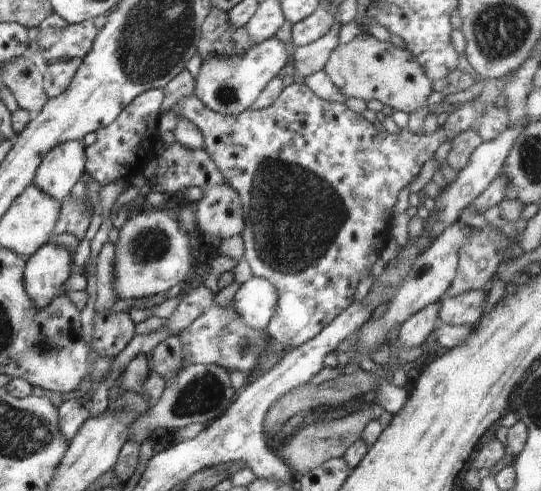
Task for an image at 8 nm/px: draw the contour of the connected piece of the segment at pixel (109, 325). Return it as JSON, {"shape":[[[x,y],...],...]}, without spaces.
{"shape":[[[110,310],[107,313],[99,313],[93,321],[94,333],[90,347],[98,357],[118,356],[136,335],[135,323],[128,311],[114,313]]]}

